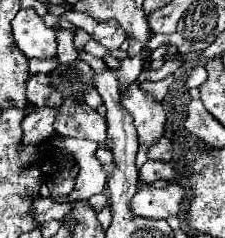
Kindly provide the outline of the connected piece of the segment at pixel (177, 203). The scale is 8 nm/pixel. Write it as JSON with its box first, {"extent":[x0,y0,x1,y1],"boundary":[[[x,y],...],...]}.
{"extent":[131,184,185,220],"boundary":[[[169,184],[165,188],[139,188],[131,200],[131,210],[135,216],[167,220],[181,212],[185,200],[185,188],[179,184]]]}

